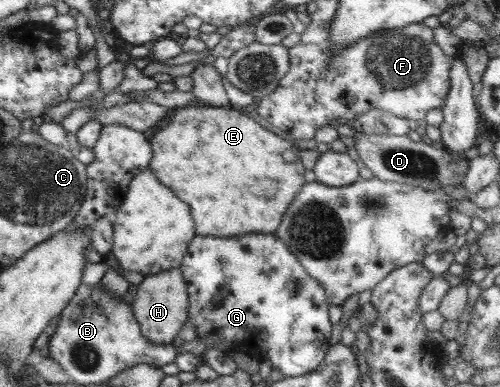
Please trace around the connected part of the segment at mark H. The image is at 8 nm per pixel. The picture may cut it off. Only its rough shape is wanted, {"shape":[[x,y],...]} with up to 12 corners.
{"shape":[[179,268],[145,275],[131,310],[153,344],[172,345],[188,318]]}

